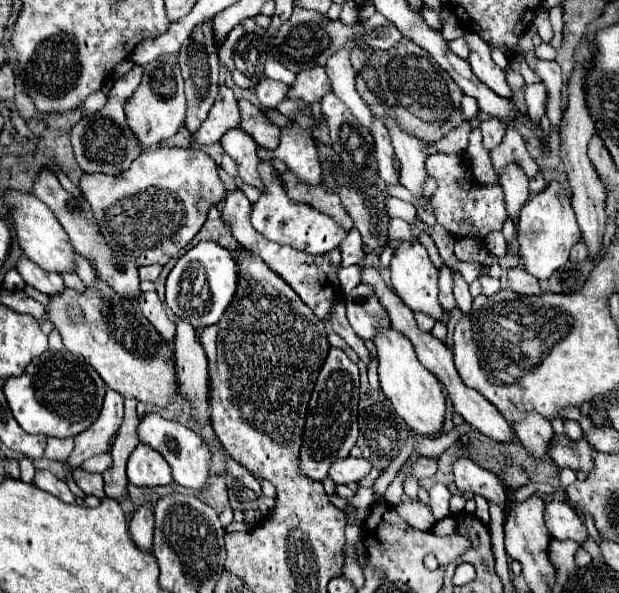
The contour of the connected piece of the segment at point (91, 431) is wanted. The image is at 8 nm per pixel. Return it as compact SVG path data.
M108 388L98 420L88 430L84 430L74 438L76 446L66 462L72 468L78 468L82 466L84 460L92 458L94 454L108 452L114 442L114 434L122 424L122 416L124 416L124 398Z

